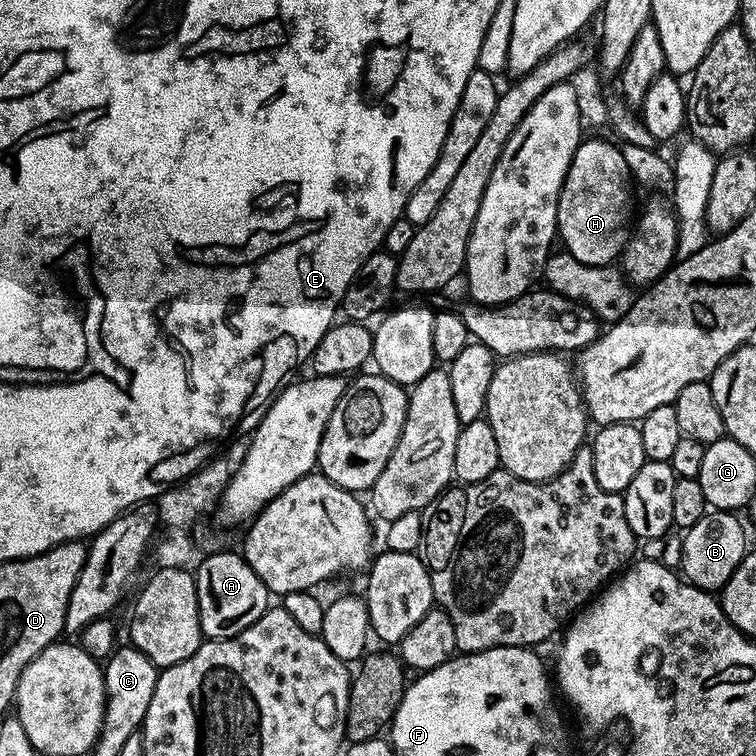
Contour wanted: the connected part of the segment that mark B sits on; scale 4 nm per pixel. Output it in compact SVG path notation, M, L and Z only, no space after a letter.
M709 510L683 533L682 558L678 568L683 579L695 588L703 588L710 593L722 589L749 551L750 544L744 537L744 528L736 516L739 515Z

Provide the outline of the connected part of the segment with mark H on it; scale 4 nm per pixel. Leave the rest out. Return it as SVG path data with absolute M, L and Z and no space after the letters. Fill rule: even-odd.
M588 138L581 139L580 145L576 148L576 153L572 155L570 162L570 170L566 170L566 178L560 187L558 194L558 210L556 211L556 230L558 233L558 240L561 244L563 251L569 252L578 262L589 264L590 266L608 266L613 262L612 259L619 257L624 251L624 247L628 245L628 237L630 229L634 224L634 212L632 216L632 188L634 189L633 181L630 179L630 173L626 166L626 158L622 158L619 147L614 143L611 144L608 140L588 140Z

